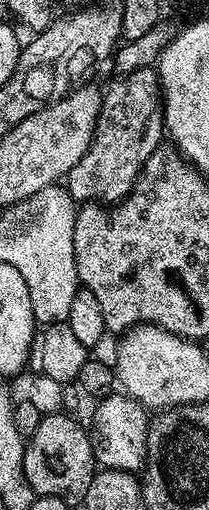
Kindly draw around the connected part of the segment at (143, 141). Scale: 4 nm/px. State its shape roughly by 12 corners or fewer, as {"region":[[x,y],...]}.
{"region":[[154,67],[115,78],[64,180],[121,203],[164,139]]}

